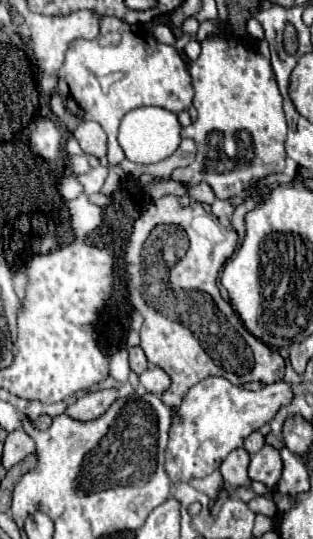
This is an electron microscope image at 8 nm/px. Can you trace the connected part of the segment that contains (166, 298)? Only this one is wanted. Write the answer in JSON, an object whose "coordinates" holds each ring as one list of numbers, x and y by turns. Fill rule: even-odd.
{"coordinates":[[164,195,154,199,146,213,136,219,126,247,130,301,136,311,144,315,140,347,148,361,164,369,172,379,172,385,162,393,162,399,170,409,180,407,188,389,210,375,220,375,234,385,250,381,266,385,280,381,286,373,286,363,280,353,268,349,248,333,232,305,222,299,218,273,226,259,236,251,236,243,224,243,222,237,214,235,212,221,202,227,200,223,206,215,208,213,198,201,184,207,176,195],[198,271,202,273,202,287,184,291,186,287,196,285]]}

